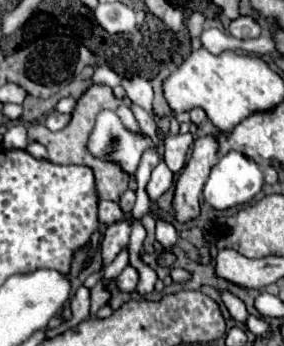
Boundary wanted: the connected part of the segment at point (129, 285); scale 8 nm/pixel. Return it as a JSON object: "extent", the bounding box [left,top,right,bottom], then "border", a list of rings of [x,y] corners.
{"extent":[117,265,139,293],"border":[[[127,265],[127,267],[123,269],[123,273],[117,277],[117,285],[119,285],[123,291],[127,291],[127,293],[133,293],[137,283],[139,283],[139,273],[137,273],[137,269],[131,267],[131,265]]]}

